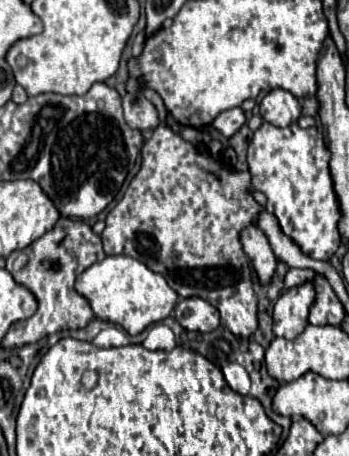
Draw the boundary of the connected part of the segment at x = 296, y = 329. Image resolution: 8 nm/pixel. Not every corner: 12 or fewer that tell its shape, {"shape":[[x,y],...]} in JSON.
{"shape":[[314,286],[290,288],[274,304],[274,334],[294,340],[308,324]]}

